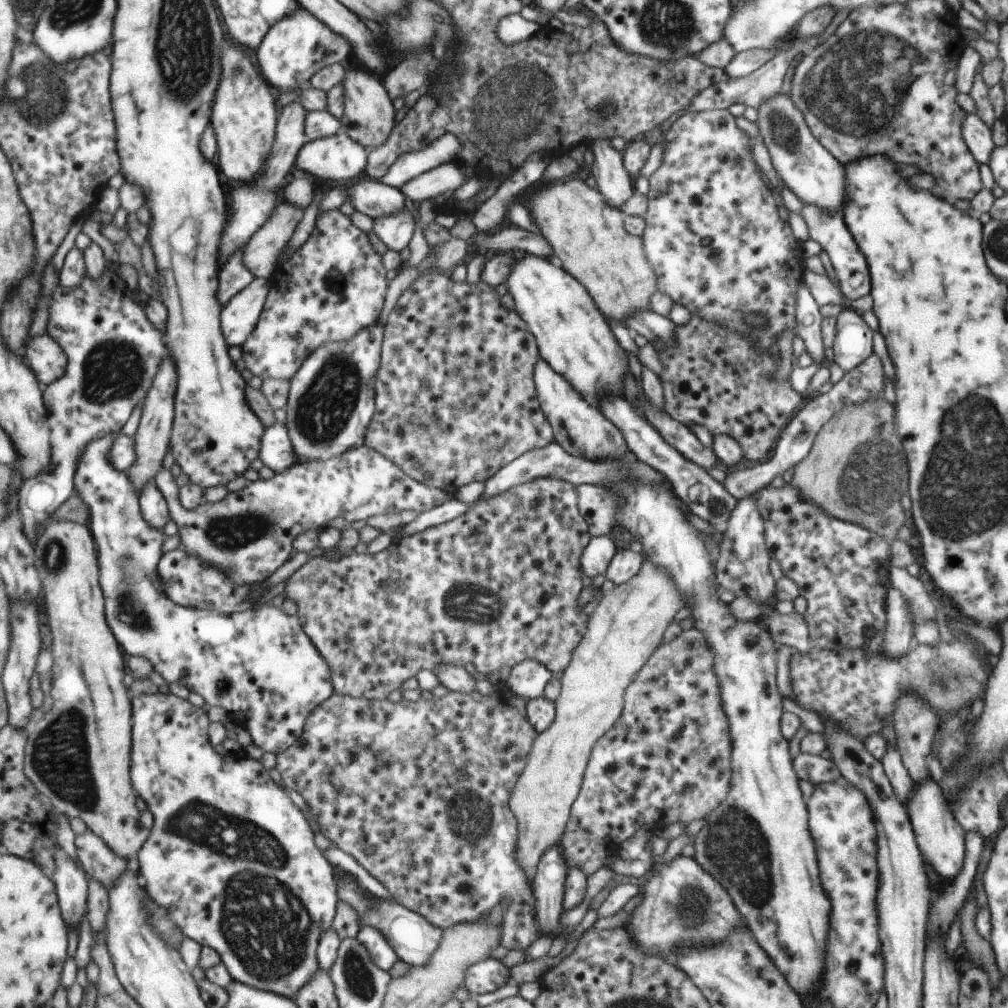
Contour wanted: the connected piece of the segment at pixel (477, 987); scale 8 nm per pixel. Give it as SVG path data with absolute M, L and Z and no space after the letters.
M490 958L484 962L477 962L466 972L466 988L473 997L494 992L510 982L510 969L498 959Z

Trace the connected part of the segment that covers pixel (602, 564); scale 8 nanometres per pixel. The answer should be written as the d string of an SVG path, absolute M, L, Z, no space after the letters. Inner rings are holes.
M609 535L594 537L584 550L582 557L582 570L586 576L597 581L598 577L604 577L610 561L617 552L614 541Z

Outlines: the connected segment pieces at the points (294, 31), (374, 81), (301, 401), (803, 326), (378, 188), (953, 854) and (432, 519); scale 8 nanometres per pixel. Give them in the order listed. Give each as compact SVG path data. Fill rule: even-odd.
M303 6L302 10L270 30L257 53L263 75L270 80L270 84L282 92L293 92L300 88L300 84L312 82L314 76L326 67L347 63L352 50L352 44L343 34L334 32L321 18Z
M349 69L342 83L346 86L347 94L346 112L341 120L343 130L354 138L354 142L361 143L367 150L384 145L394 128L394 114L396 114L384 86L378 82L378 78L366 72L366 69Z
M378 322L378 326L362 328L352 340L330 342L318 348L300 368L300 372L292 378L286 424L301 460L330 460L364 444L366 428L374 416L374 378L380 368L380 344L382 344L380 326L382 325Z
M805 284L798 288L796 298L797 325L794 330L795 334L804 340L805 351L812 360L820 363L825 358L825 346L821 335L822 314L820 314L819 306Z
M361 177L358 182L348 187L348 197L353 201L356 211L364 213L366 216L373 218L384 218L390 214L402 211L406 204L405 194L398 187L388 186L377 180Z
M931 777L926 778L920 784L916 781L914 794L905 803L905 806L909 811L909 817L912 819L913 829L916 831L917 842L920 844L924 858L930 868L933 868L934 872L942 878L948 878L948 880L957 878L963 870L962 864L965 864L968 850L964 850L963 826L955 818L954 810L950 810L950 804L942 796L940 786L936 786L936 782Z
M446 500L442 506L431 508L430 510L418 513L418 516L408 524L395 530L395 534L391 533L392 537L402 538L403 536L412 536L413 534L424 532L427 528L438 526L439 524L454 520L458 516L468 512L470 504L461 501Z

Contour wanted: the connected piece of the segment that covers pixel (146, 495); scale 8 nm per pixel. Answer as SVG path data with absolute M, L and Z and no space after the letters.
M157 481L151 482L150 486L144 488L144 492L141 494L141 503L144 518L146 518L156 530L162 530L162 532L164 532L166 524L173 518L169 499L167 499L166 495L160 490Z

